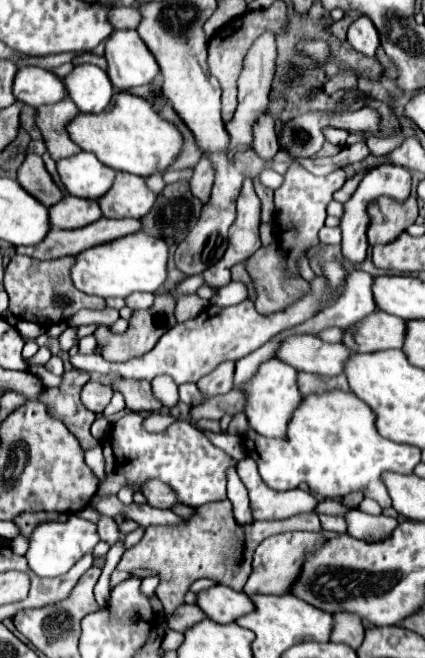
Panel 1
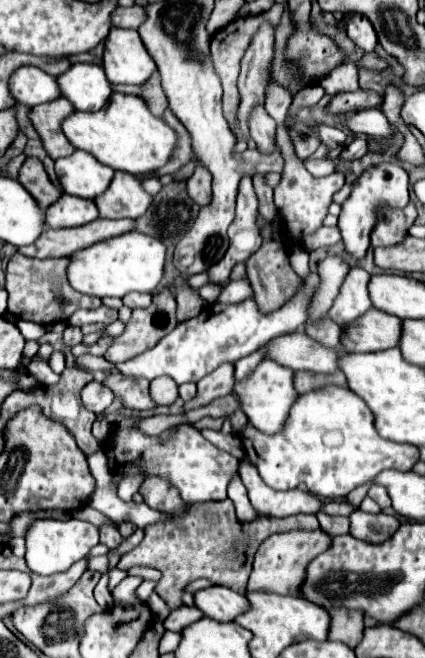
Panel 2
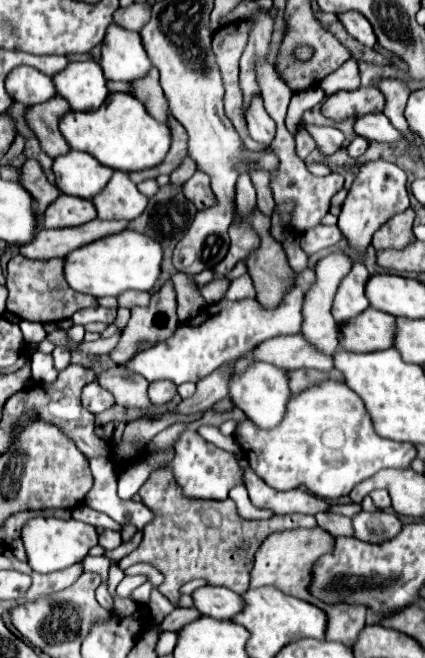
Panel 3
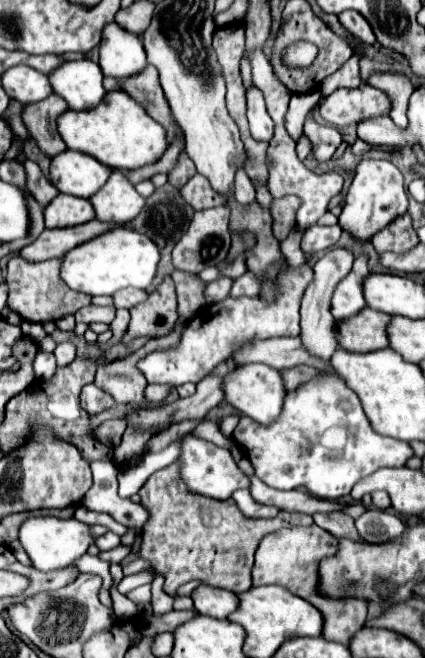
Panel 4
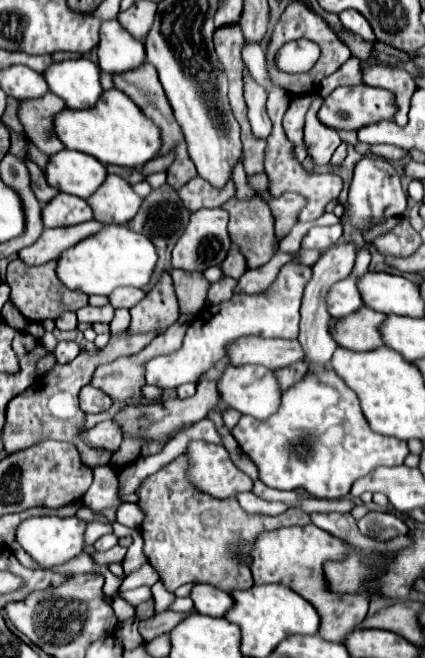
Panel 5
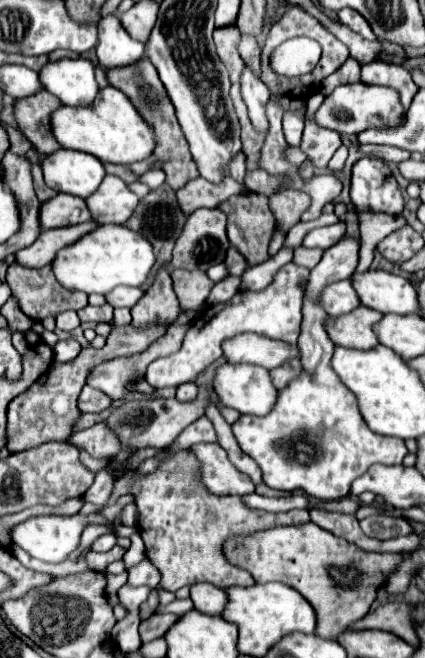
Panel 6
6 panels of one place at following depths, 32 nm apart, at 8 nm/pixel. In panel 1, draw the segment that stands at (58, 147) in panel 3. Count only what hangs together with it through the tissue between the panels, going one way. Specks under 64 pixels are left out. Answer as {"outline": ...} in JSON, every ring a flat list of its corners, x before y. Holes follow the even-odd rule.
{"outline":[[64,98,58,104,36,110,38,128,44,134,48,152,52,154,54,160,62,160,62,158,82,152,78,148,78,144,72,142,72,138,68,136,68,130,66,130,68,122,72,122,78,114,80,114,80,110,76,108,76,104,70,98]]}

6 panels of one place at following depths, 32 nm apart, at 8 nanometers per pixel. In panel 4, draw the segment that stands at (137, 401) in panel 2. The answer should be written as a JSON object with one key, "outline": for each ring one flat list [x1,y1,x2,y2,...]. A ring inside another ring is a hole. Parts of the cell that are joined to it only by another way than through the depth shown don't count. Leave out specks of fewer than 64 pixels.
{"outline":[[180,320,176,324,176,328,172,330,172,334,168,334,164,338,148,340,140,350,136,350,126,360,116,360,108,366,100,366,98,372,96,372,94,384,100,386,102,390,106,390,108,394,112,394,118,404,128,404,128,406,134,406,134,408,146,408,148,400,146,400,144,390,146,390,148,382,136,370,136,362,138,362,138,358,146,356,148,352,152,352,156,348,174,346,178,342,178,336,180,336,182,328,184,328,184,322]]}

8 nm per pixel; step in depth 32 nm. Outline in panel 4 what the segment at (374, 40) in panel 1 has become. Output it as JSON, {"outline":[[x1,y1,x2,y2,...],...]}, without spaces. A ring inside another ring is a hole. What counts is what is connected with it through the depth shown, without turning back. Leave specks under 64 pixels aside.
{"outline":[[356,10,342,12,338,18,340,18,342,26,344,26,344,28,354,36,354,38,358,38,362,44,372,46,372,44,376,42,376,36,374,36,370,24,368,24,368,22,364,20,364,16,360,16]]}

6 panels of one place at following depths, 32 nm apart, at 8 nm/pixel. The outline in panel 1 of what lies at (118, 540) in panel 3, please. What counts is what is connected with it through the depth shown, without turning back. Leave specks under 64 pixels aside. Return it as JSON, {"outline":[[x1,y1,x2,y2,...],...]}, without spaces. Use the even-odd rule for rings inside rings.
{"outline":[[100,514,100,518,98,518,98,534,100,534,100,538,104,540,104,542,108,542,108,544,114,544,116,540,120,540,120,532,118,532,118,524,110,518,110,516,104,516,104,514]]}

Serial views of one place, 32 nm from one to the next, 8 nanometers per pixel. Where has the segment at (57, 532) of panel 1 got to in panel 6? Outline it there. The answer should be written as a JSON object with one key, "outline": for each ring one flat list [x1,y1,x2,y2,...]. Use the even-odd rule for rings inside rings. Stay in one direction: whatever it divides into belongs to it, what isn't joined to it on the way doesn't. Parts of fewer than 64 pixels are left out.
{"outline":[[92,513,88,516,38,516,38,518,28,518,26,522,14,526,12,530,12,540,22,546,32,558,42,560,42,562,64,562,72,552,78,550,80,546,80,536,82,530,90,524,108,524,108,520,98,513]]}

